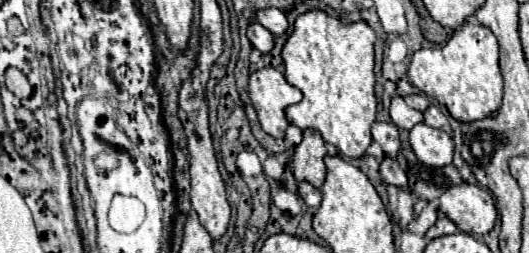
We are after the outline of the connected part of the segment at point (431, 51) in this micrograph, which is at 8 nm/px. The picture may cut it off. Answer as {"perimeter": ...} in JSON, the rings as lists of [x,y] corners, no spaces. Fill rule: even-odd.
{"perimeter":[[[465,23],[463,27],[455,29],[453,37],[441,47],[427,47],[415,51],[407,75],[411,85],[445,105],[451,117],[455,117],[457,121],[469,123],[493,115],[499,109],[503,97],[499,49],[495,43],[495,35],[491,35],[491,29],[479,23]]]}

